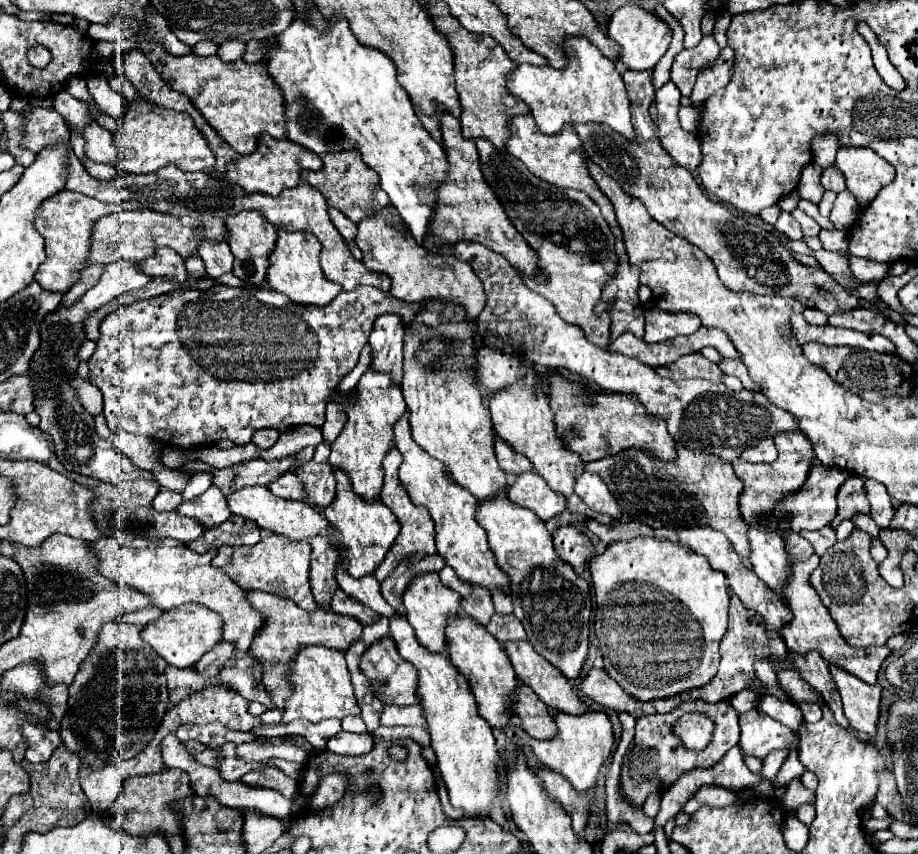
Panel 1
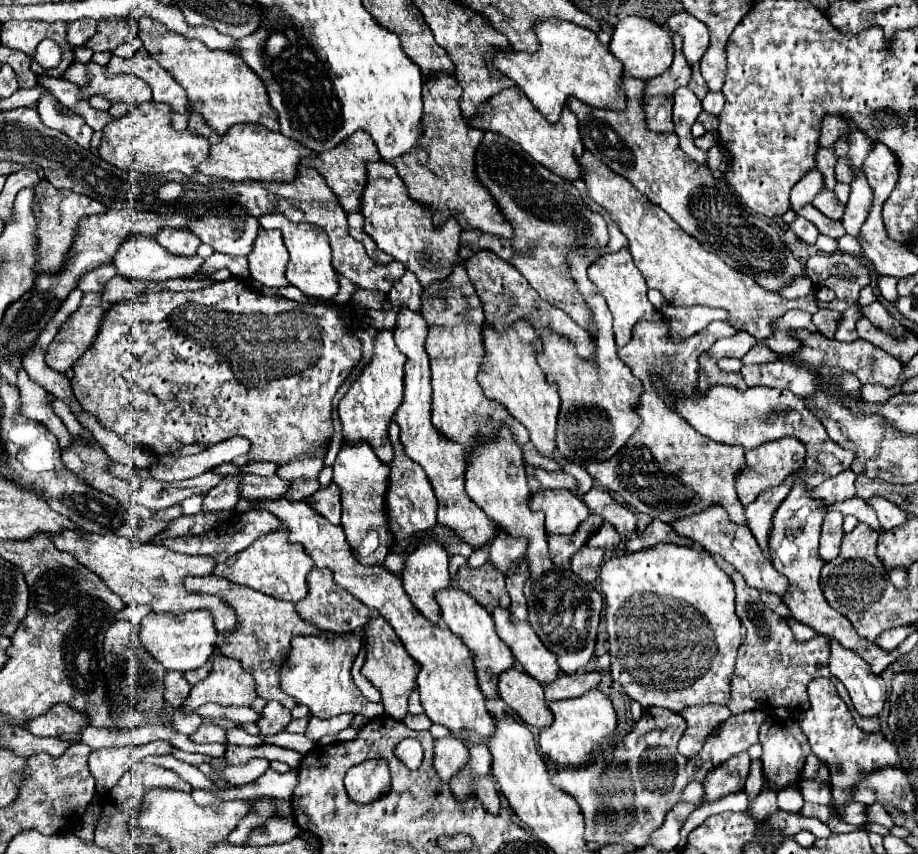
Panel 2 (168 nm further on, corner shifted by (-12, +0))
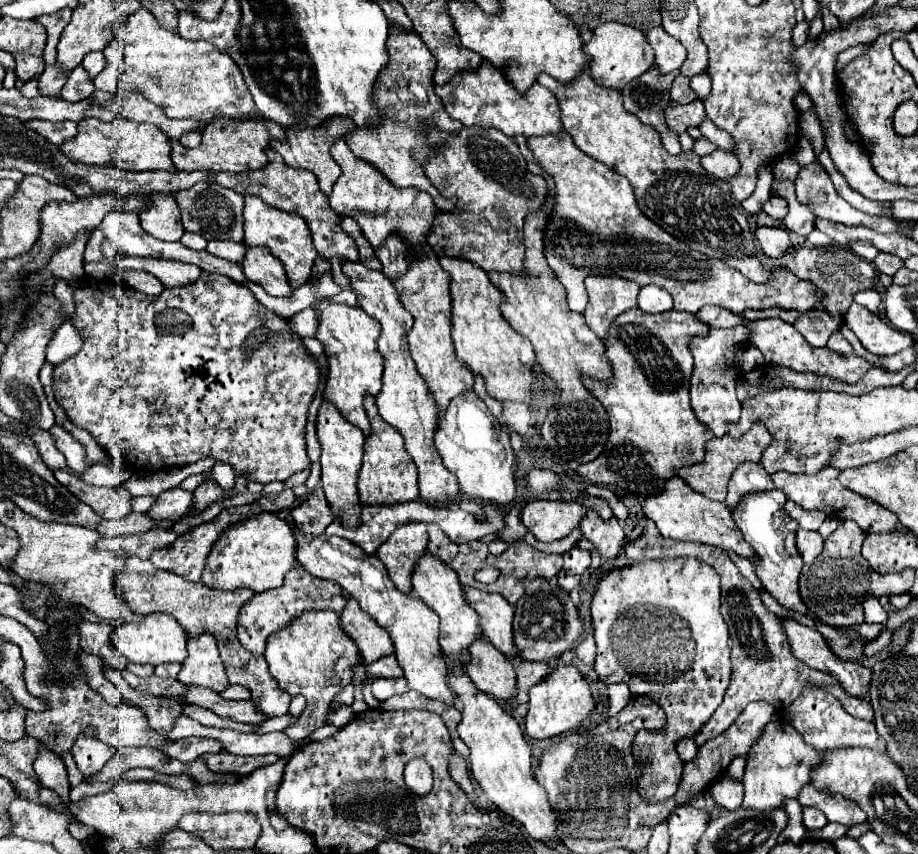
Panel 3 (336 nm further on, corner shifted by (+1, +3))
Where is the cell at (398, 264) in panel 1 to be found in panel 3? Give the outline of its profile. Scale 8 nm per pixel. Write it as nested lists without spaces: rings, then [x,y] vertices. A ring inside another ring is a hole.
[[[344,140],[334,142],[330,154],[342,168],[342,176],[338,178],[330,194],[330,206],[340,216],[350,216],[352,220],[356,220],[366,240],[374,248],[380,248],[380,244],[384,244],[388,236],[396,234],[408,244],[410,260],[422,256],[422,248],[428,240],[428,232],[432,232],[432,220],[436,218],[438,212],[432,196],[416,188],[404,188],[404,190],[394,188],[374,166],[370,166],[364,160],[358,160]]]

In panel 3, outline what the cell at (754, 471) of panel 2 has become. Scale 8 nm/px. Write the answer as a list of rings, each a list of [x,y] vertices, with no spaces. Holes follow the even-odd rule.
[[[758,422],[750,428],[750,434],[744,434],[738,440],[734,440],[730,436],[714,438],[706,446],[706,460],[692,468],[680,468],[680,478],[684,478],[692,490],[704,494],[706,498],[724,502],[726,494],[728,494],[728,480],[732,478],[732,472],[736,472],[736,468],[748,460],[756,460],[756,464],[758,464],[762,460],[764,448],[768,444],[772,444],[772,436],[768,436],[768,430],[764,428],[764,424],[758,424]]]

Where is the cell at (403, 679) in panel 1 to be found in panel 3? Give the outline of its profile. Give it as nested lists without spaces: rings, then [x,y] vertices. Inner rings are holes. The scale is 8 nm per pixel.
[[[354,598],[346,600],[346,608],[340,614],[340,624],[344,632],[354,640],[360,652],[360,662],[364,666],[376,662],[382,656],[394,654],[394,642],[390,640],[390,634],[378,626],[360,606]]]

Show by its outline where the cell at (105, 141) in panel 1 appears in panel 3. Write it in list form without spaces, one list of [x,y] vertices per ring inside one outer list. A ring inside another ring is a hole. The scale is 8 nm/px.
[[[32,120],[26,122],[28,126],[32,126],[32,130],[36,130],[38,134],[42,134],[44,138],[48,138],[52,144],[58,144],[58,140],[72,140],[78,134],[78,124],[76,122],[44,122],[44,120]]]

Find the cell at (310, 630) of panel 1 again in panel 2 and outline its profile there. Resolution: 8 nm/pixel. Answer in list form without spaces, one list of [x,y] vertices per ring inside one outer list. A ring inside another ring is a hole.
[[[207,575],[207,577],[185,577],[183,583],[189,593],[217,595],[235,611],[235,615],[237,615],[235,629],[229,635],[219,633],[215,647],[223,655],[237,659],[245,667],[245,671],[255,675],[257,695],[263,697],[265,701],[275,699],[287,709],[297,707],[297,701],[279,687],[279,669],[281,669],[281,663],[285,661],[285,655],[289,653],[291,639],[295,635],[327,635],[327,637],[335,637],[335,635],[325,633],[325,631],[317,631],[317,627],[301,621],[293,603],[273,599],[271,595],[265,595],[261,591],[253,591],[249,587],[241,587],[237,583],[229,583],[227,579]]]

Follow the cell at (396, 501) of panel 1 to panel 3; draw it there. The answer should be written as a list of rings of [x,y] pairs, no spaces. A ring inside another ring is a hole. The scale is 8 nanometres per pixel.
[[[372,396],[364,398],[364,408],[372,424],[372,434],[364,444],[364,464],[358,474],[358,494],[362,504],[368,506],[392,506],[410,500],[418,500],[418,474],[412,458],[404,450],[404,440],[396,428],[384,422],[376,410],[376,402]]]

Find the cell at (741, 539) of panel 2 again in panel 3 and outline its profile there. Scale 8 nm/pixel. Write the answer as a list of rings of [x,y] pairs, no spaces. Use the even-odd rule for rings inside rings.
[[[670,478],[662,492],[658,492],[656,496],[648,496],[642,502],[642,510],[644,510],[646,518],[654,520],[654,524],[658,526],[658,530],[664,538],[700,540],[704,544],[710,544],[710,546],[716,546],[722,550],[730,550],[742,558],[756,560],[752,546],[748,542],[744,542],[740,532],[736,532],[736,526],[732,526],[730,510],[722,502],[708,500],[704,494],[688,488],[688,484],[684,484],[682,478]]]

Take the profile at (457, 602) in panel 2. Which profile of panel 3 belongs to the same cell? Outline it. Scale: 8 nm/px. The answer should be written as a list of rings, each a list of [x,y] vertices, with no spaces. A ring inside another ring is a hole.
[[[424,554],[412,574],[412,588],[414,594],[440,616],[440,646],[444,648],[444,654],[452,660],[454,666],[464,668],[468,664],[468,644],[482,638],[482,632],[478,624],[478,614],[468,606],[456,572],[452,572],[452,568],[448,568],[434,556]]]

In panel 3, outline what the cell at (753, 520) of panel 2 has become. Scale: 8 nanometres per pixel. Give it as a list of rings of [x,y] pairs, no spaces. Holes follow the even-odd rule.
[[[740,464],[740,468],[732,474],[732,480],[728,484],[728,498],[726,498],[726,506],[732,510],[736,508],[738,500],[742,500],[744,496],[752,494],[752,492],[764,492],[764,490],[772,490],[772,478],[770,474],[760,466],[760,464]]]

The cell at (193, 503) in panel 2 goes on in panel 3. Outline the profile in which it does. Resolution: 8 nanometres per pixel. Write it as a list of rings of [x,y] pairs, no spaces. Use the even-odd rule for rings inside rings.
[[[136,496],[132,500],[132,510],[134,512],[144,512],[144,508],[152,508],[156,504],[154,496]]]

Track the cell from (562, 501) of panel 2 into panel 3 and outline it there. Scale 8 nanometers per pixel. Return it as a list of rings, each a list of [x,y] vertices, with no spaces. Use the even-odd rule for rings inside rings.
[[[530,500],[522,510],[522,524],[542,542],[566,538],[584,518],[586,508],[578,502],[564,500]]]

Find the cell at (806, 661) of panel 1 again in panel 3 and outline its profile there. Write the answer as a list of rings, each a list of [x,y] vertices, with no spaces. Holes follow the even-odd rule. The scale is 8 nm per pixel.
[[[646,520],[642,534],[636,540],[632,540],[624,546],[624,554],[632,562],[640,562],[642,558],[696,556],[696,558],[704,560],[706,564],[710,564],[722,578],[722,616],[724,616],[724,620],[730,628],[732,678],[730,678],[730,686],[724,694],[724,702],[712,714],[708,724],[704,724],[704,728],[700,728],[700,732],[696,732],[694,740],[696,740],[698,746],[702,746],[706,740],[710,740],[710,738],[722,734],[724,730],[728,730],[730,724],[738,718],[738,714],[746,708],[746,704],[756,702],[756,700],[764,700],[764,702],[772,704],[774,708],[784,710],[792,704],[792,700],[796,700],[800,690],[808,684],[816,684],[816,686],[824,688],[826,692],[834,694],[848,714],[852,714],[856,718],[864,718],[864,720],[874,718],[872,706],[870,706],[868,700],[848,696],[846,692],[842,692],[842,686],[836,684],[836,680],[832,676],[828,676],[824,672],[818,672],[818,670],[812,670],[804,662],[796,660],[796,656],[792,656],[792,646],[788,644],[788,636],[784,636],[784,624],[780,624],[780,618],[776,614],[768,612],[768,608],[762,604],[758,592],[738,572],[738,568],[730,560],[728,552],[724,552],[720,548],[714,548],[714,546],[698,544],[698,542],[664,538],[664,536],[660,536],[660,532],[652,524],[652,520]]]

